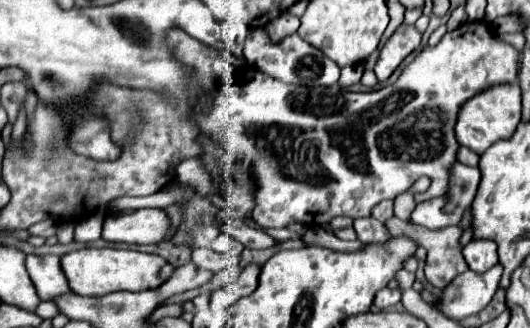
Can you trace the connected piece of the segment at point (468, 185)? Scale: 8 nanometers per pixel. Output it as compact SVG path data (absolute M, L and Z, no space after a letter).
M454 163L454 181L450 181L450 189L446 197L436 197L424 203L418 203L410 221L416 225L424 225L428 229L442 229L448 225L458 225L462 213L470 207L476 189L480 183L480 169Z

